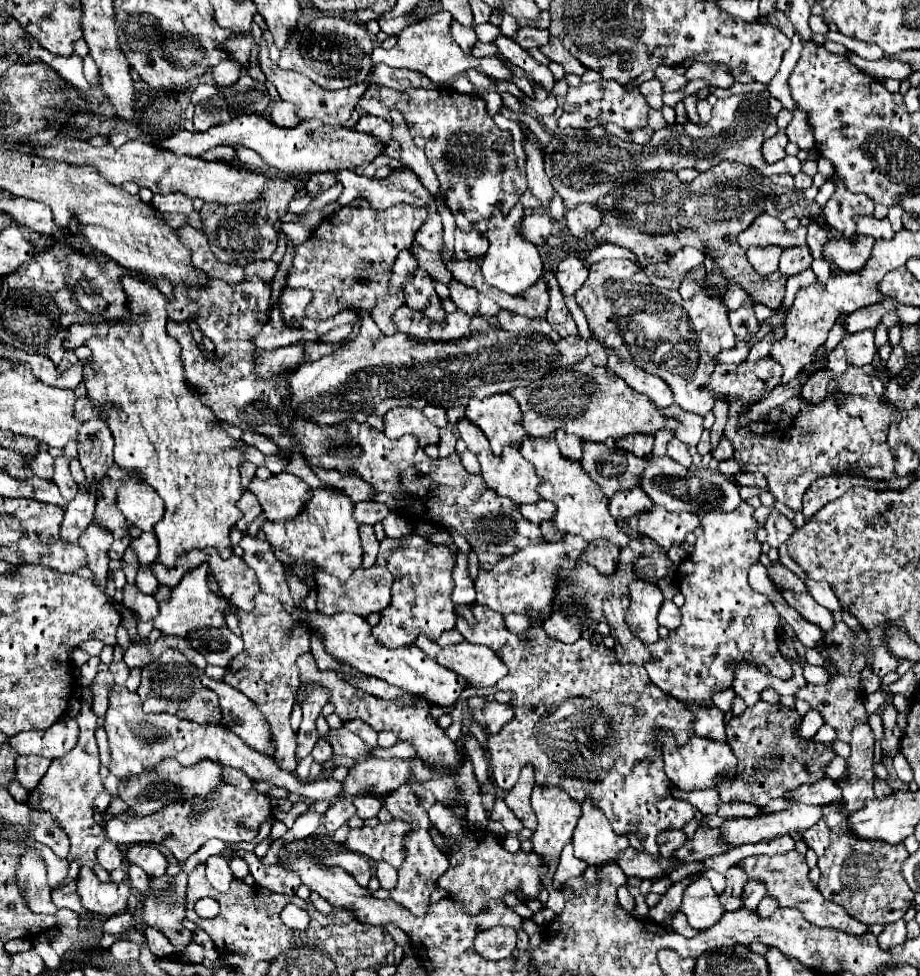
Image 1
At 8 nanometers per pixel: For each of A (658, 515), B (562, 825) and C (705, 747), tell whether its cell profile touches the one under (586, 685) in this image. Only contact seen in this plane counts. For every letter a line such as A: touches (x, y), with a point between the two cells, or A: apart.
A: apart
B: touches (560, 789)
C: touches (662, 762)

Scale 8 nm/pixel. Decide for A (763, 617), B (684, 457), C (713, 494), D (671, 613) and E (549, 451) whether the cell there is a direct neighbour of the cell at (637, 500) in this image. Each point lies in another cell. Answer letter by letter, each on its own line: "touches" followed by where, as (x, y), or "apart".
A: apart
B: apart
C: touches (647, 494)
D: apart
E: touches (609, 510)

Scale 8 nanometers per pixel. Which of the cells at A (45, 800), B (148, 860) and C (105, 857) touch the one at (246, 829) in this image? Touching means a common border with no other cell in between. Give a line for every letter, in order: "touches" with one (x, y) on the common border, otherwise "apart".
A: touches (105, 833)
B: touches (140, 843)
C: touches (115, 844)

